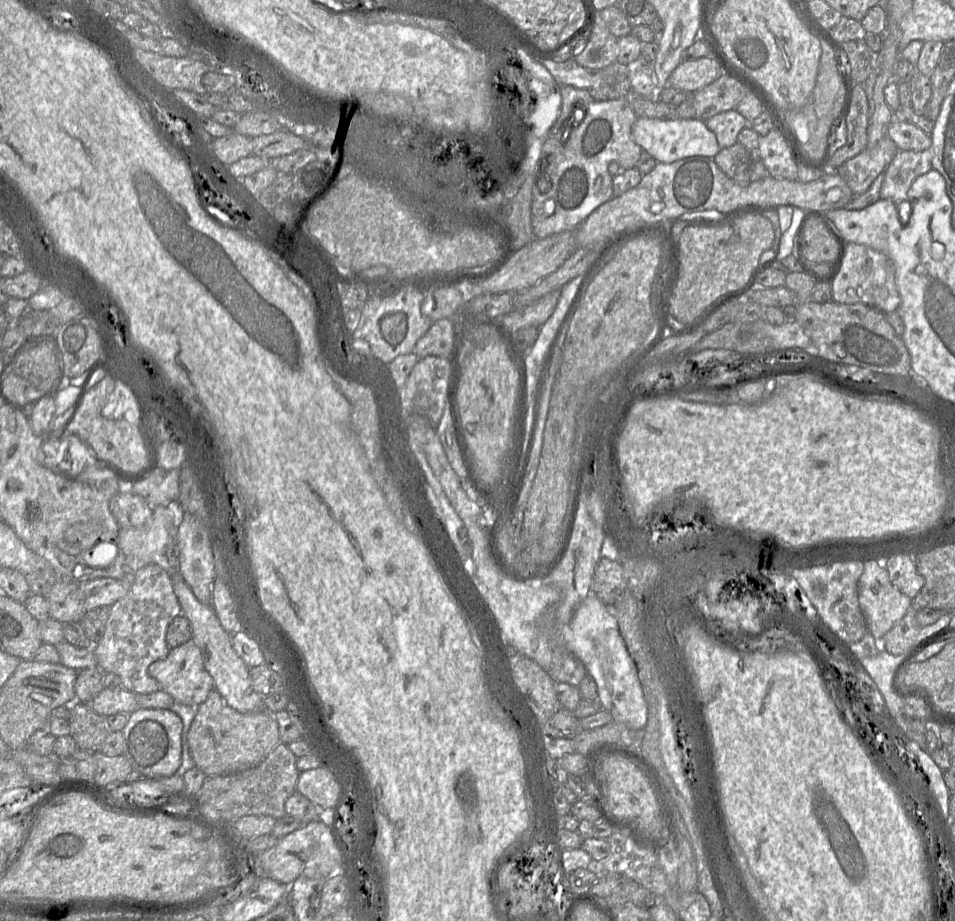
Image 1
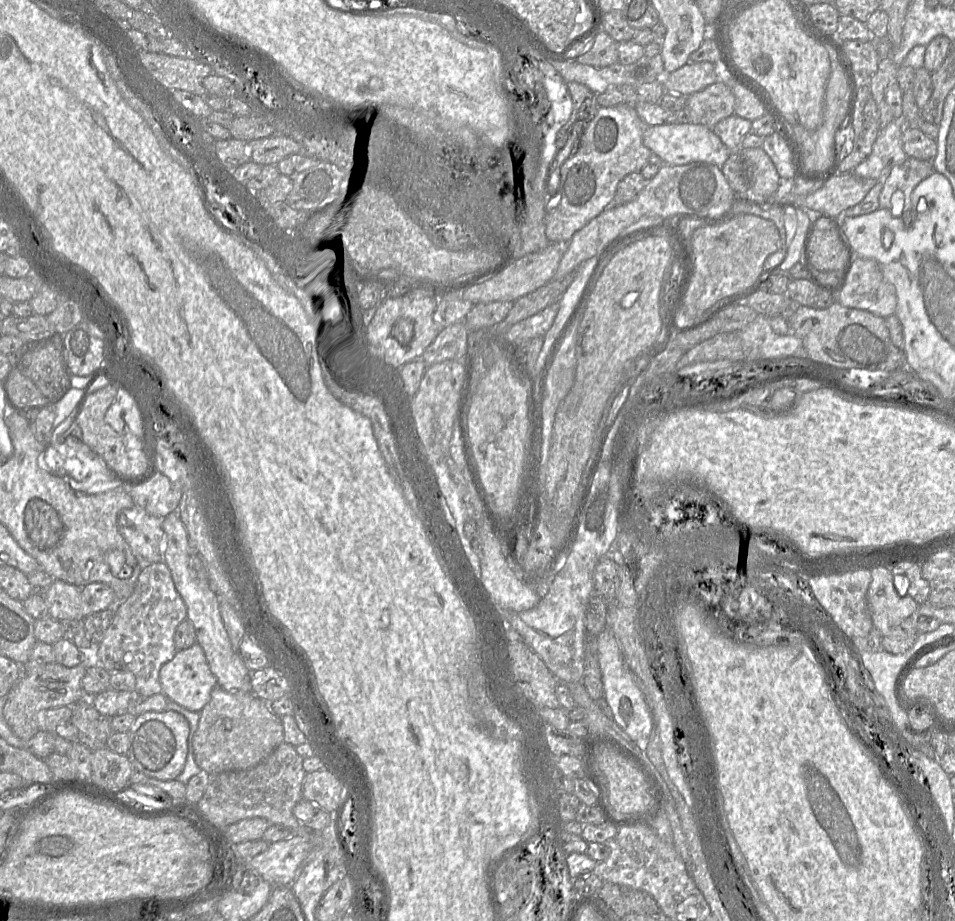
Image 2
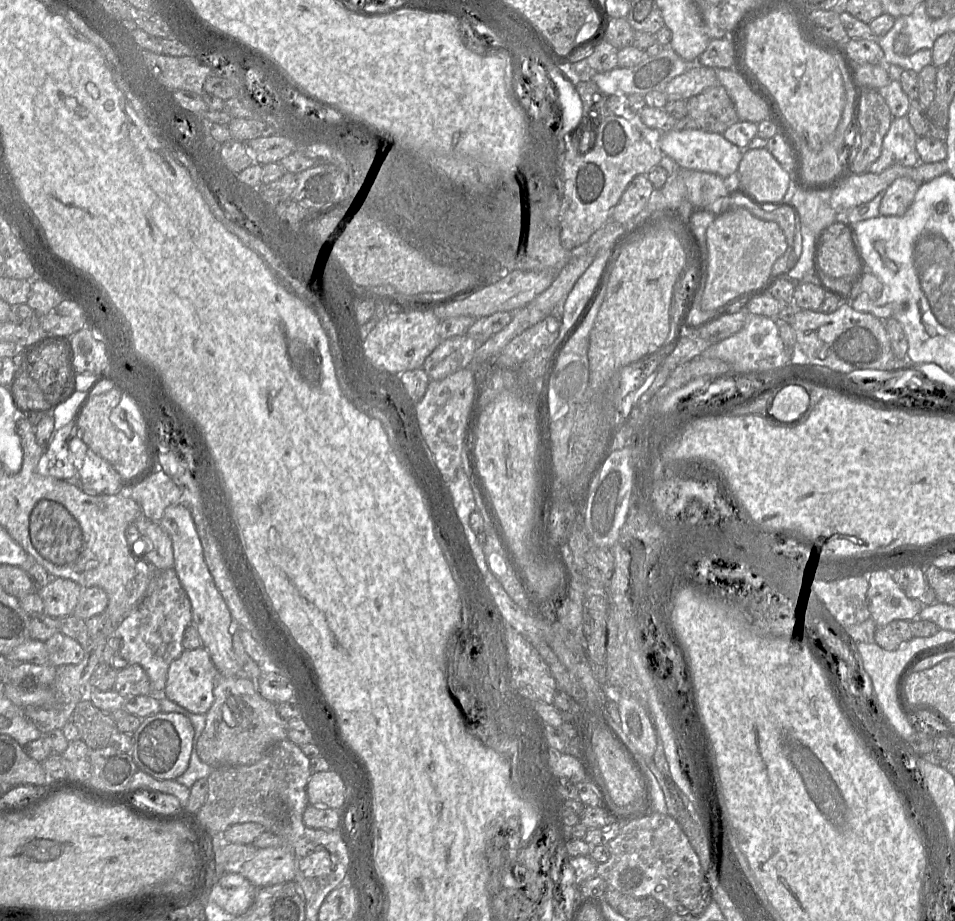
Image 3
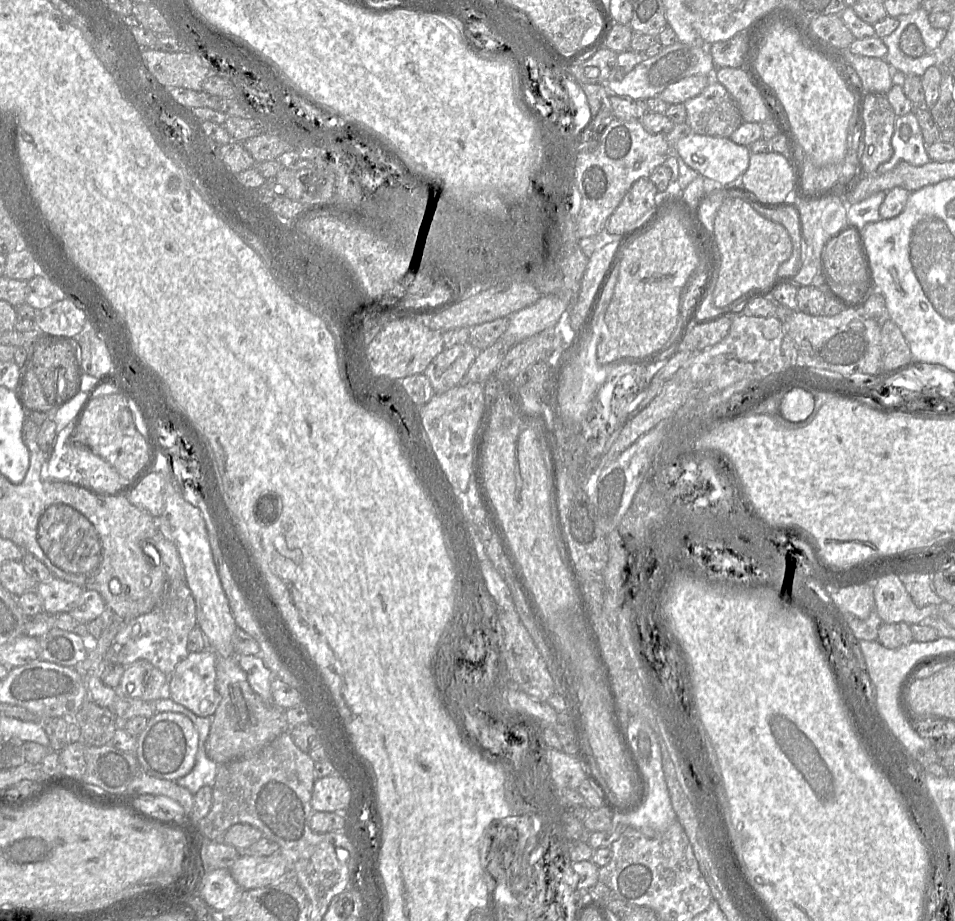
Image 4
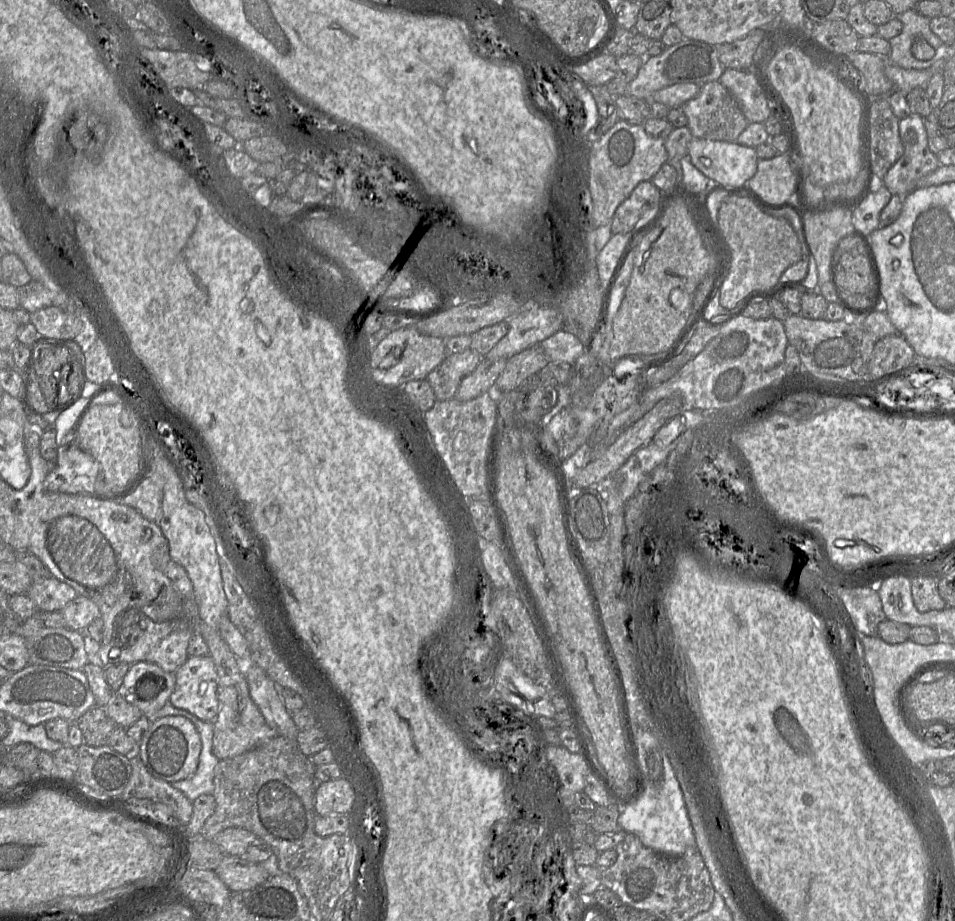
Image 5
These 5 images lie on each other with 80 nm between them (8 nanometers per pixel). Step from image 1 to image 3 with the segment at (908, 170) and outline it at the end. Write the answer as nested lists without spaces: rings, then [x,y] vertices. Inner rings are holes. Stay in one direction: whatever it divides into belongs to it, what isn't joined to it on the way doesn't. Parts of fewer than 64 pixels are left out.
[[[901,177],[896,179],[886,190],[880,203],[879,213],[883,216],[901,216],[913,202],[920,187],[917,181]]]

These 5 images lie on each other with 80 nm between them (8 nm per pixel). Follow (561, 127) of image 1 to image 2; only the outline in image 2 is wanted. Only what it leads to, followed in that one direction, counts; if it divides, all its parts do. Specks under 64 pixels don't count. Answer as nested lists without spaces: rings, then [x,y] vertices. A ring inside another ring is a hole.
[[[568,82],[567,87],[573,101],[573,110],[569,120],[557,135],[558,152],[550,165],[550,172],[548,172],[549,192],[547,193],[545,190],[546,203],[554,195],[557,195],[560,167],[575,153],[575,143],[579,143],[576,139],[581,138],[600,107],[596,100],[596,94],[587,86],[577,82]]]

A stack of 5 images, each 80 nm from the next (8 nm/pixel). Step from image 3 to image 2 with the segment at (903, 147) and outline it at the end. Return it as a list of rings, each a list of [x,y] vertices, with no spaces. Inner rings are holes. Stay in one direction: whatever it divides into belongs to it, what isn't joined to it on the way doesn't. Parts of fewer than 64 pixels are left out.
[[[896,119],[883,127],[871,154],[857,165],[852,173],[862,178],[887,178],[894,166],[903,163],[908,158],[902,142],[904,128],[905,123]]]

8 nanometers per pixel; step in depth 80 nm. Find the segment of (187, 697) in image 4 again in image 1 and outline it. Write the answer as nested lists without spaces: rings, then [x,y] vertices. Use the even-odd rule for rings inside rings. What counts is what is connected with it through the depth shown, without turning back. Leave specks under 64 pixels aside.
[[[194,640],[171,649],[166,658],[153,662],[148,668],[148,674],[168,693],[175,702],[190,707],[198,707],[208,698],[214,689],[214,680],[204,667],[203,655]]]

